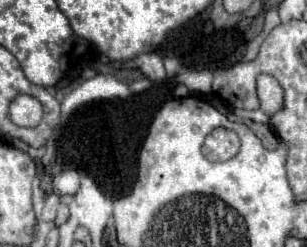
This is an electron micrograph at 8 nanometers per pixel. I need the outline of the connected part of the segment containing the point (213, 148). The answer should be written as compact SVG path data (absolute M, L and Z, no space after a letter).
M205 139L203 153L209 161L227 161L239 151L237 139Z

